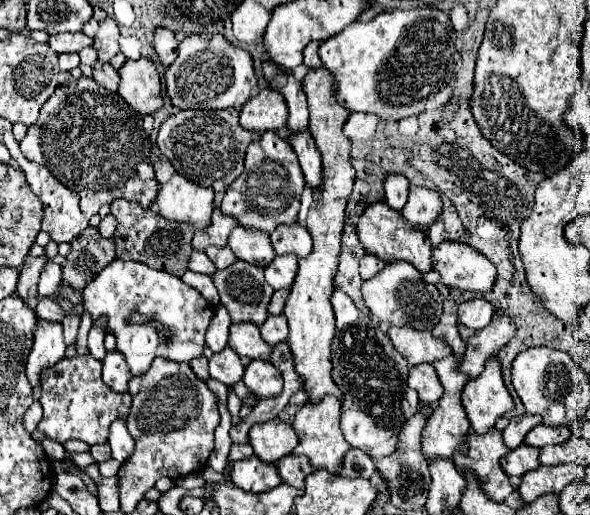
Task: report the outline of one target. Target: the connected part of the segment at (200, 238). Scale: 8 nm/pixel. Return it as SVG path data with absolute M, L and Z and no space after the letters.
M213 205L213 215L211 215L211 223L205 229L195 229L195 237L193 237L193 249L197 251L205 251L205 247L209 245L227 245L227 237L229 233L237 227L235 217L227 217L219 211L219 205Z

